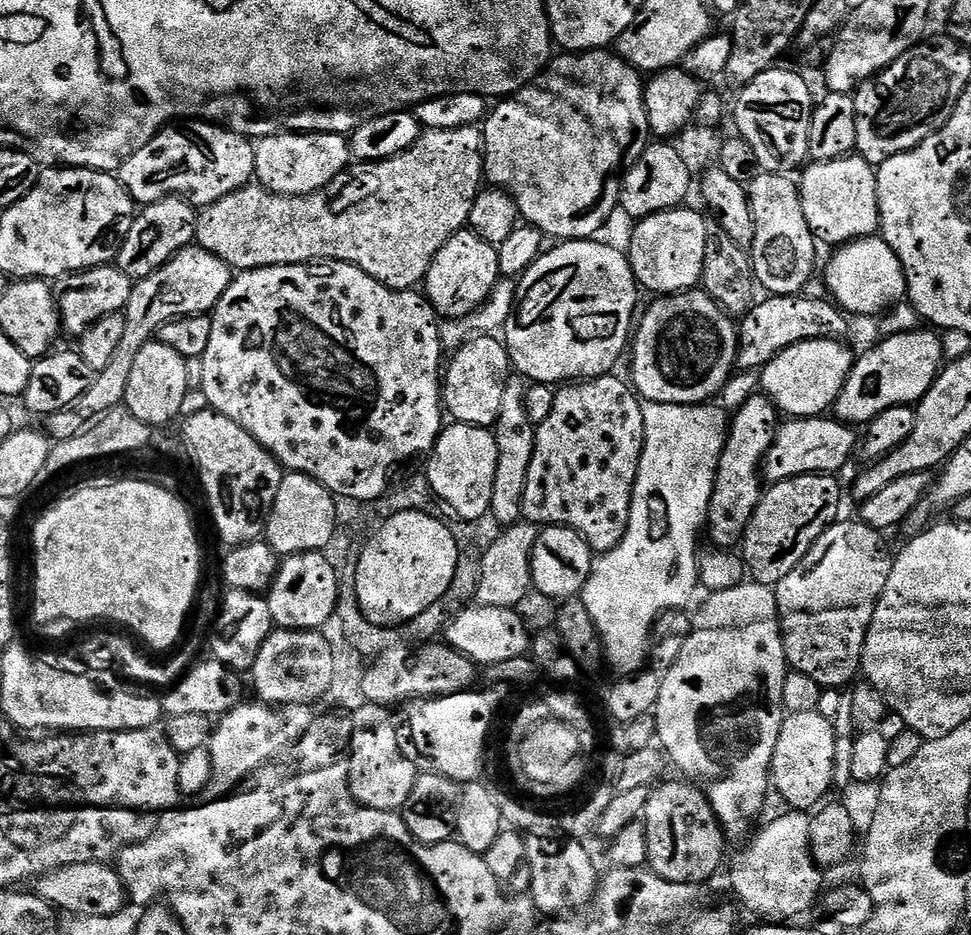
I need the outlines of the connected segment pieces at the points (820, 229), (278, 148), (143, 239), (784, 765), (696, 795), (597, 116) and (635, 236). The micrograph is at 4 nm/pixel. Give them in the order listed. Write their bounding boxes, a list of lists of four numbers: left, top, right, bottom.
[[798,154,880,242],[255,132,353,196],[119,196,197,273],[770,710,836,810],[642,779,726,884],[482,48,650,234],[626,206,708,282]]

